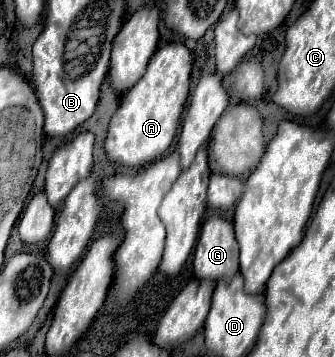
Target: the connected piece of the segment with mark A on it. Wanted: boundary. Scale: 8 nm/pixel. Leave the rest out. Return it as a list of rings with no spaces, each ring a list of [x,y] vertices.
[[[167,43],[155,51],[145,75],[123,95],[119,109],[111,117],[105,139],[105,153],[111,161],[125,167],[143,167],[157,161],[171,147],[189,95],[191,63],[193,55],[183,43]]]

